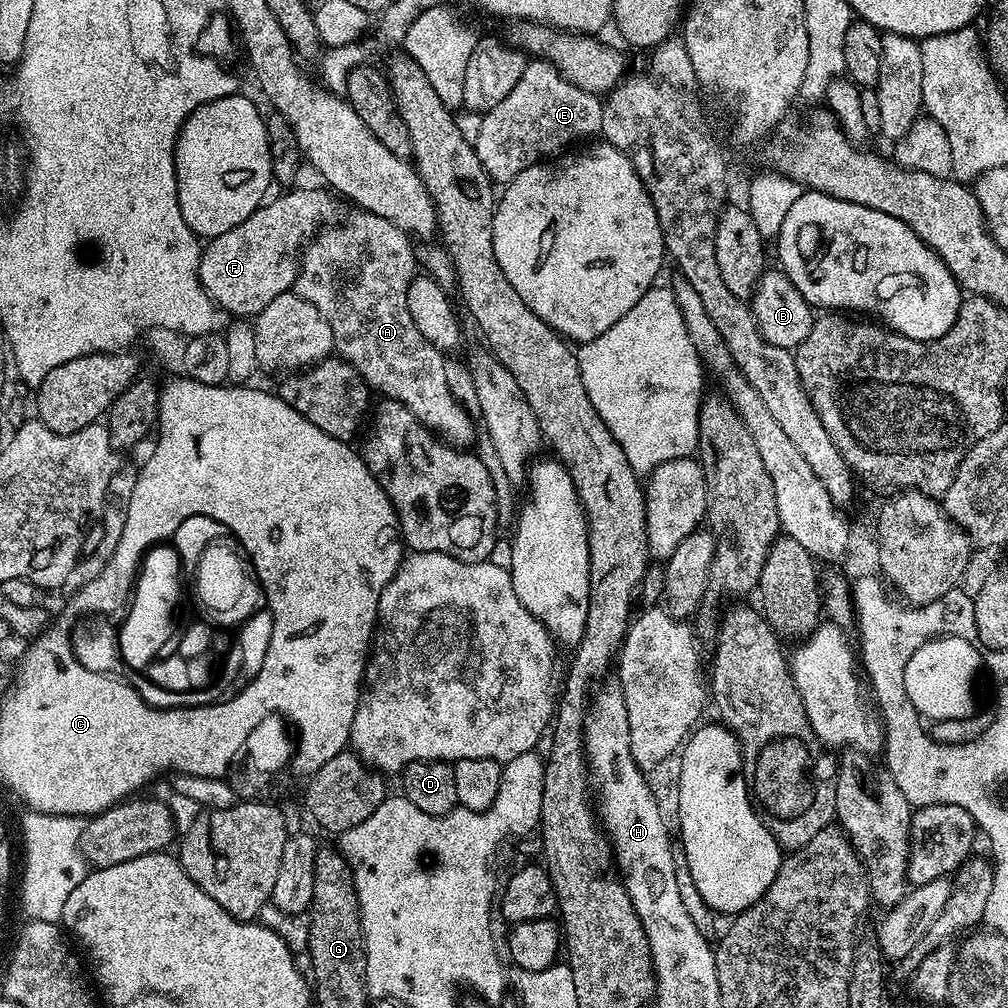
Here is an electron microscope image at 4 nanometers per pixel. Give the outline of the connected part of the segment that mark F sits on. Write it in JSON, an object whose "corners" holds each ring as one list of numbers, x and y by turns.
{"corners":[[300,187,281,191,284,193,277,200,269,199,261,204,246,222,238,222,234,230,211,237,203,245,200,284,216,307,227,312,229,317,255,318,278,298,278,294,293,291,296,273,300,271,302,249,331,214,334,198,328,190]]}

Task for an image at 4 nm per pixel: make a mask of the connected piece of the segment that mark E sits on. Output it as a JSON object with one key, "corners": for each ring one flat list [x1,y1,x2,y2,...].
{"corners":[[532,58,518,86,502,98,489,112,479,117,480,129,474,135,474,147,486,174,493,182,507,182,513,180,522,170,532,164,539,164,557,154,563,153,567,144,575,140,584,140,587,136,596,136,602,126,602,110,604,109,601,97,594,92,587,92,574,86,569,80,557,73,554,65,547,60]]}

